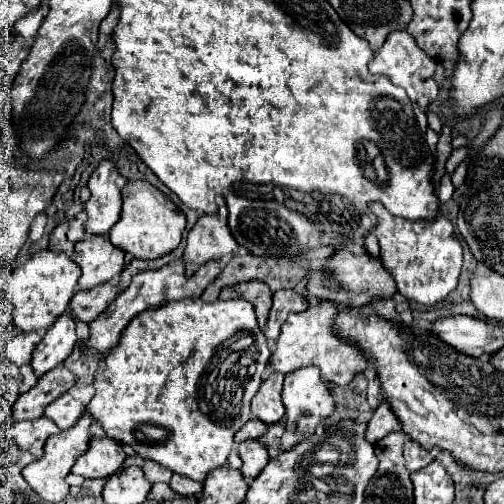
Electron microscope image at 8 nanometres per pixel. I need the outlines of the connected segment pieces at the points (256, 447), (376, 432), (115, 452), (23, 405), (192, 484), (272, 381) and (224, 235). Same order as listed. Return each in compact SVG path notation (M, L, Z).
M243 441L239 443L239 455L243 459L241 473L247 479L253 479L263 469L263 463L269 459L267 447L263 447L259 441Z
M379 403L379 407L373 411L369 423L367 423L367 441L369 443L377 443L379 439L383 439L387 433L397 431L399 429L399 421L395 419L393 411L387 407L387 403Z
M91 437L87 451L81 457L77 457L71 471L83 477L91 477L91 479L107 479L117 469L121 469L125 457L127 455L123 447L115 439Z
M65 365L55 367L55 371L43 375L43 379L39 379L39 383L33 389L19 395L19 401L15 405L15 419L39 419L47 405L59 395L67 393L75 385L75 381L77 377Z
M173 473L171 481L169 481L169 487L171 487L175 493L183 495L183 497L199 497L199 491L203 489L203 483L197 483L197 481L191 481L191 479L183 477L183 475Z
M271 373L261 383L259 391L251 401L251 413L267 425L277 423L285 415L285 407L281 403L281 385L283 385L283 375Z
M203 215L193 225L187 237L185 247L185 265L187 265L187 277L191 277L203 263L209 259L223 259L233 255L237 247L237 241L233 239L227 221L221 219L221 215Z

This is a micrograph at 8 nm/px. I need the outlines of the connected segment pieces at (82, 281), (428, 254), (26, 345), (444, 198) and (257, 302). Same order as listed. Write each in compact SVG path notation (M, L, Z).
M105 235L79 241L75 245L75 255L77 257L73 257L73 261L81 267L77 283L77 289L81 291L89 291L99 283L117 279L125 267L125 253L115 249Z
M369 203L369 209L377 217L375 235L381 247L381 261L393 275L399 293L405 299L417 301L427 307L443 301L457 287L463 265L461 241L455 237L451 221L443 215L437 215L431 221L409 221L391 215L381 203Z
M37 331L17 335L17 337L7 345L7 357L9 357L15 365L27 365L27 363L31 361L33 349L35 349L39 343L41 343L41 333L37 333Z
M445 173L441 179L441 185L439 185L439 193L437 193L439 203L447 203L451 199L451 195L453 195L453 183L451 183L451 177Z
M247 281L247 283L237 283L231 287L225 287L219 295L219 299L245 299L255 307L259 327L265 331L267 327L267 317L271 309L271 289L261 283L261 281Z

